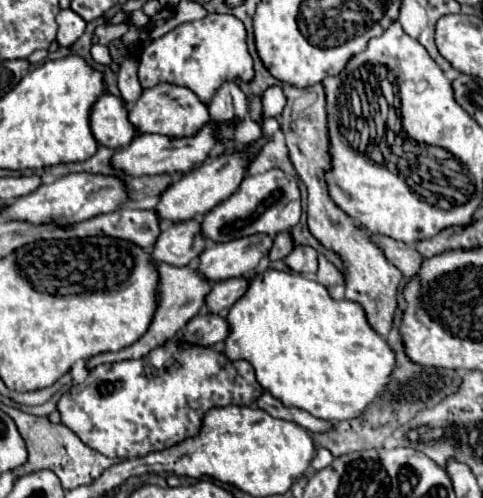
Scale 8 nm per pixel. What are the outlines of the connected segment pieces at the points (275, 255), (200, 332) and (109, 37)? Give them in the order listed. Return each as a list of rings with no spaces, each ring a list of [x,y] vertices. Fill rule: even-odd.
[[[280,232],[280,234],[274,236],[274,244],[272,244],[270,252],[268,252],[268,258],[270,258],[272,262],[274,262],[274,260],[282,260],[282,258],[288,256],[288,252],[292,252],[292,248],[294,248],[294,242],[292,242],[292,238],[288,236],[288,232]]]
[[[202,308],[192,320],[188,320],[180,340],[196,346],[214,346],[222,342],[224,336],[228,336],[228,322],[222,316],[208,316]]]
[[[126,23],[99,25],[95,29],[95,34],[101,40],[102,45],[108,45],[113,40],[121,39],[122,36],[128,31]]]

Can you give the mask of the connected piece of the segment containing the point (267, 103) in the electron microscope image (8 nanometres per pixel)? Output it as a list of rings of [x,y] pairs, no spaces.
[[[268,88],[262,96],[262,106],[264,106],[264,118],[268,116],[280,116],[280,112],[284,110],[284,94],[280,88]]]

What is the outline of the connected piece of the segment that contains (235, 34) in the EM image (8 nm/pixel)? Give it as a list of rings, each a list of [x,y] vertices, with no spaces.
[[[208,14],[202,20],[180,24],[138,52],[138,80],[142,88],[152,88],[160,82],[178,84],[190,88],[206,106],[224,82],[250,82],[252,78],[254,62],[246,46],[246,28],[232,14]]]

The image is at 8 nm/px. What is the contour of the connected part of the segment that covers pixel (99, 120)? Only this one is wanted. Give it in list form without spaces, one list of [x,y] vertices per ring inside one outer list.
[[[102,94],[90,110],[90,130],[94,140],[106,148],[122,148],[134,138],[132,124],[128,124],[128,110],[122,98]]]

